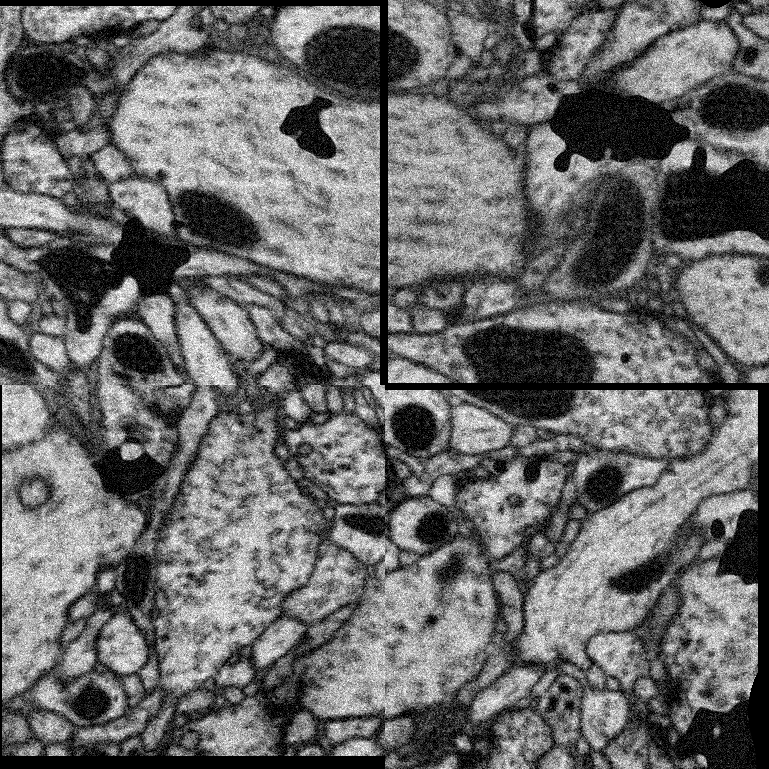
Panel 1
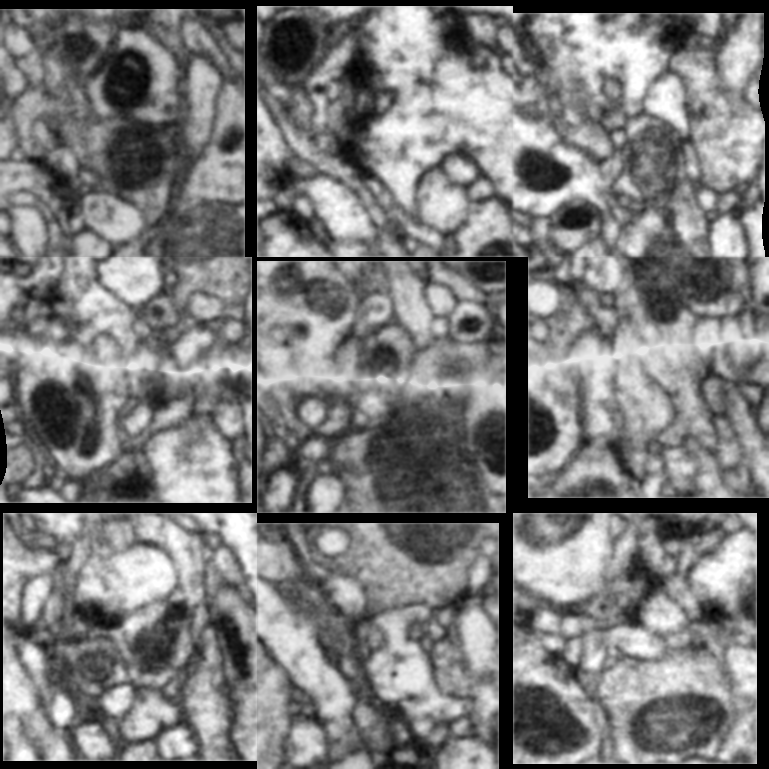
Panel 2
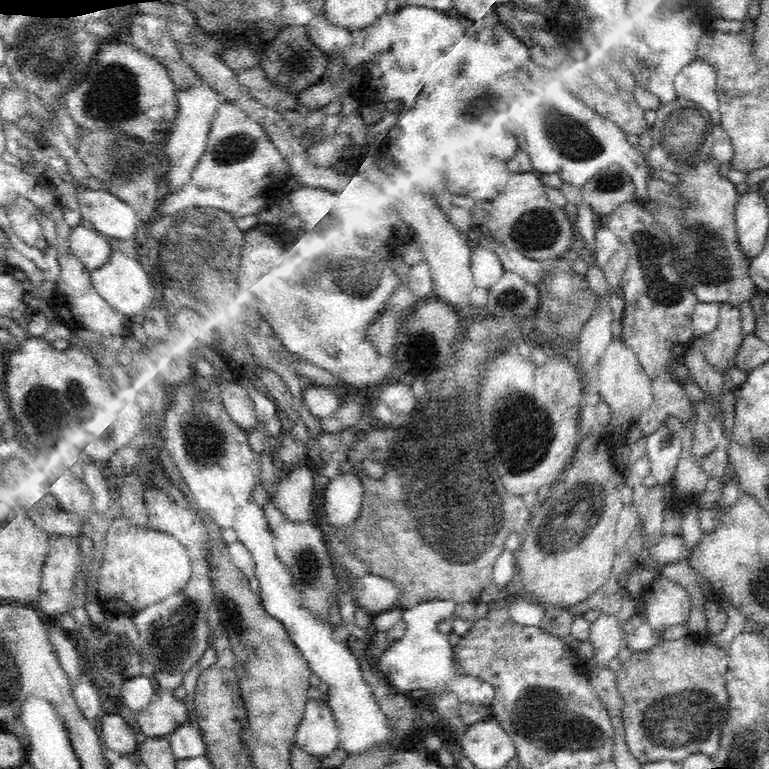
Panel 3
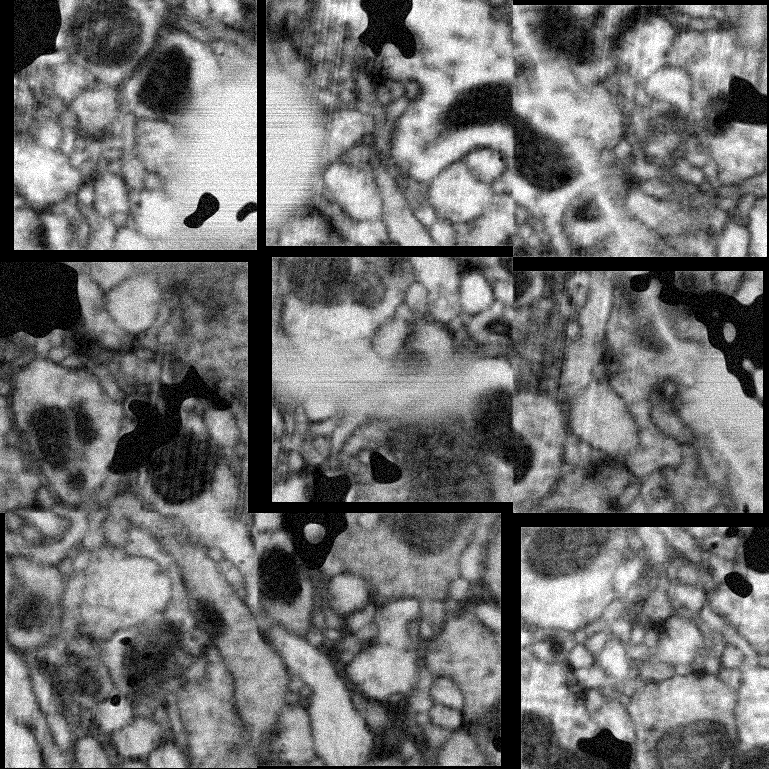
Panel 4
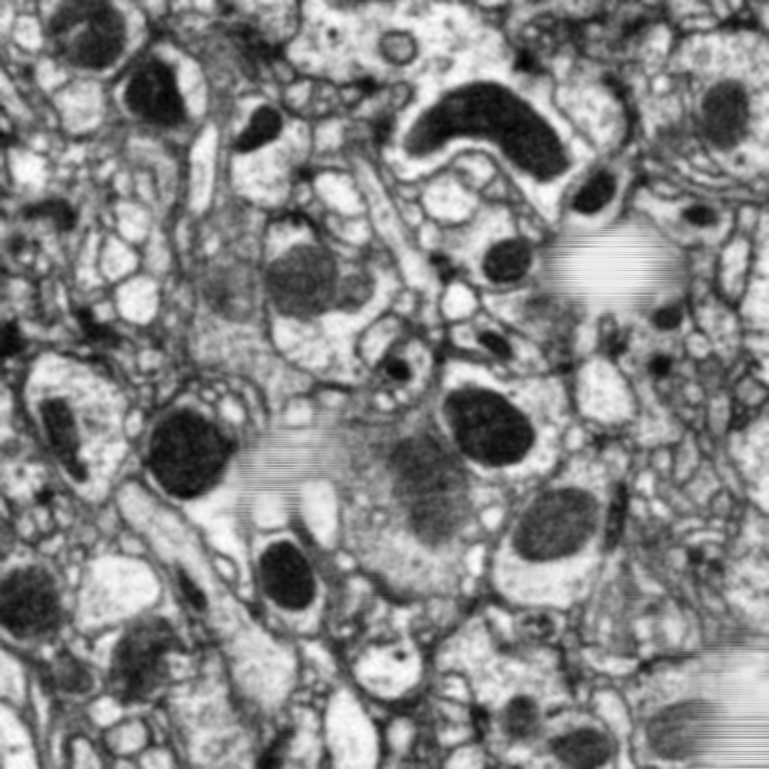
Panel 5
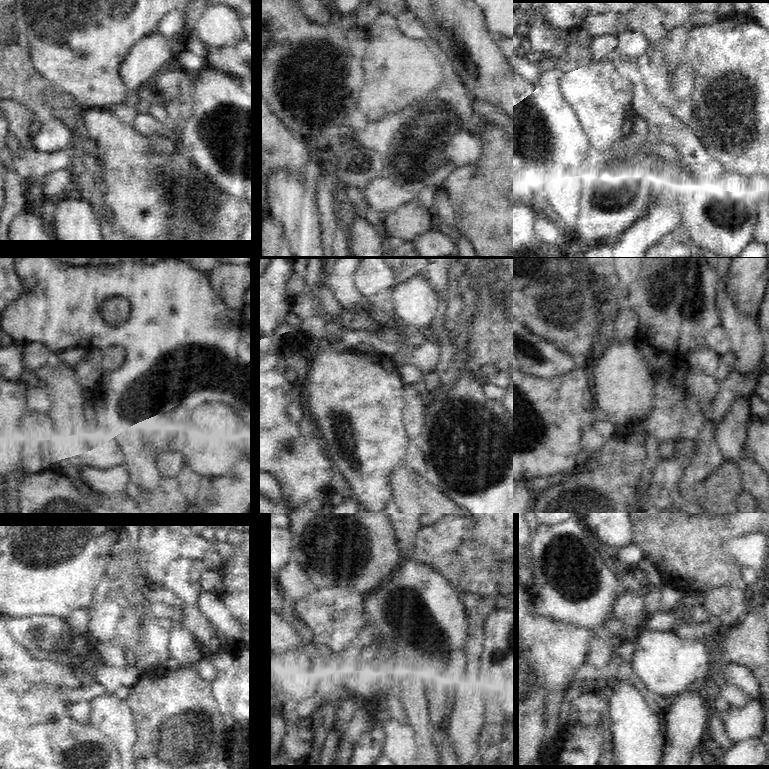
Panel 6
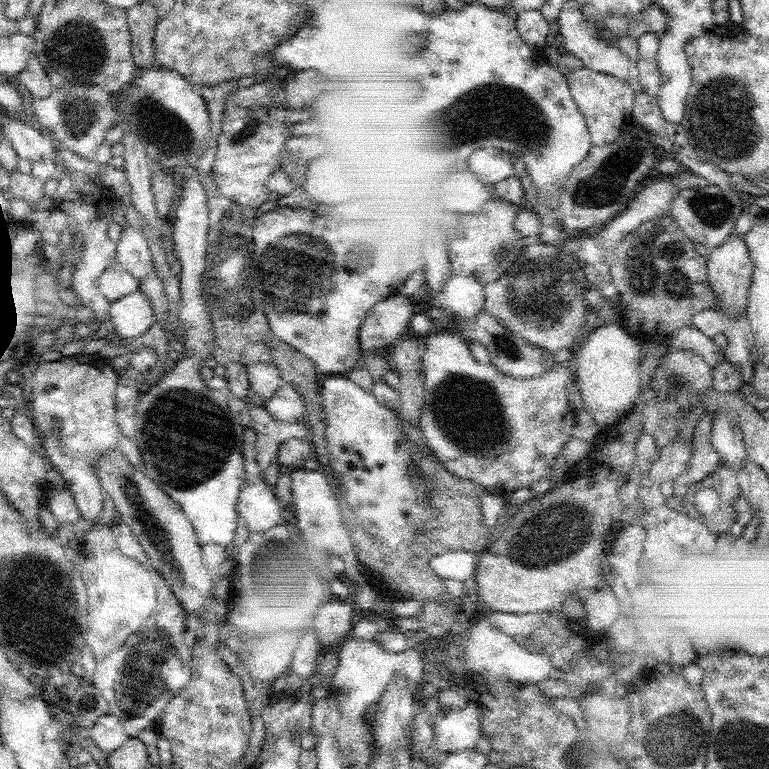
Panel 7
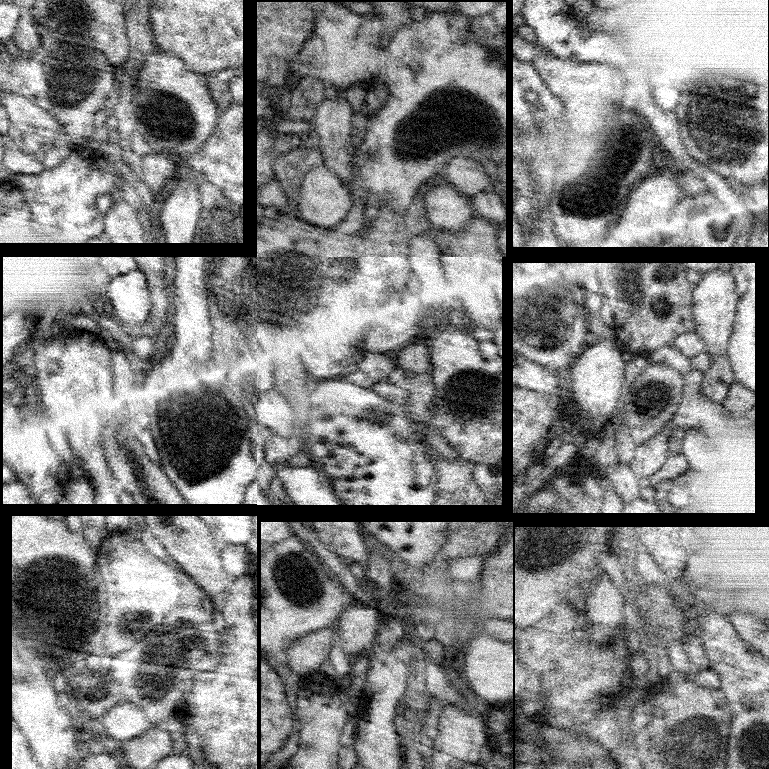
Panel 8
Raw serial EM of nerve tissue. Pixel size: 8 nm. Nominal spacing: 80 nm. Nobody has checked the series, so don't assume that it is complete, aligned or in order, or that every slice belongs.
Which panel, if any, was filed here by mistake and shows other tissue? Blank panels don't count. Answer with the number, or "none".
1

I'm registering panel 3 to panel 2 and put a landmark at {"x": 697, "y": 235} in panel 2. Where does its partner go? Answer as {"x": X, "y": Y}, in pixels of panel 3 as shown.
{"x": 723, "y": 205}

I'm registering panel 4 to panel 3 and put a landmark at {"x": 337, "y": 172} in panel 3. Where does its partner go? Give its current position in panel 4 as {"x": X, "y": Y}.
{"x": 361, "y": 150}

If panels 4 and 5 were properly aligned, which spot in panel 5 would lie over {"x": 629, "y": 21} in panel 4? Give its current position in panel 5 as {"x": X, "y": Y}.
{"x": 634, "y": 22}

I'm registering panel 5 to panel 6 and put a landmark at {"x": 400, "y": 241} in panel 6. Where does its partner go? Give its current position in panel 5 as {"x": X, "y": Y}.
{"x": 118, "y": 760}

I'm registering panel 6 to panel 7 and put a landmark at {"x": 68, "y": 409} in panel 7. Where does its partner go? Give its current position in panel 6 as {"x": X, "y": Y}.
{"x": 353, "y": 409}

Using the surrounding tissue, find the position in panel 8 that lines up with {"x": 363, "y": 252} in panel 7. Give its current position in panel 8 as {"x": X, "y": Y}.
{"x": 348, "y": 265}

